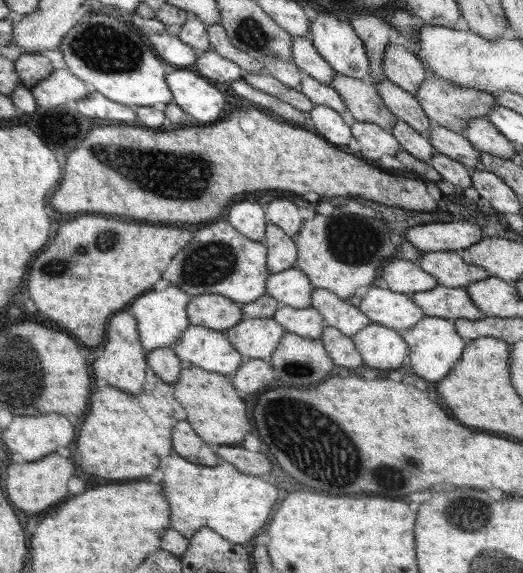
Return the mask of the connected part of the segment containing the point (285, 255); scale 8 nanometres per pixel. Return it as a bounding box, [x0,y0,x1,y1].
[263,226,298,274]

